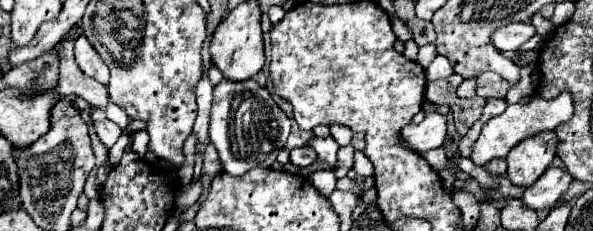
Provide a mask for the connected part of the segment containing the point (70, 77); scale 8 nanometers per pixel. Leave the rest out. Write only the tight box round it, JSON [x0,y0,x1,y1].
[58,25,108,109]

